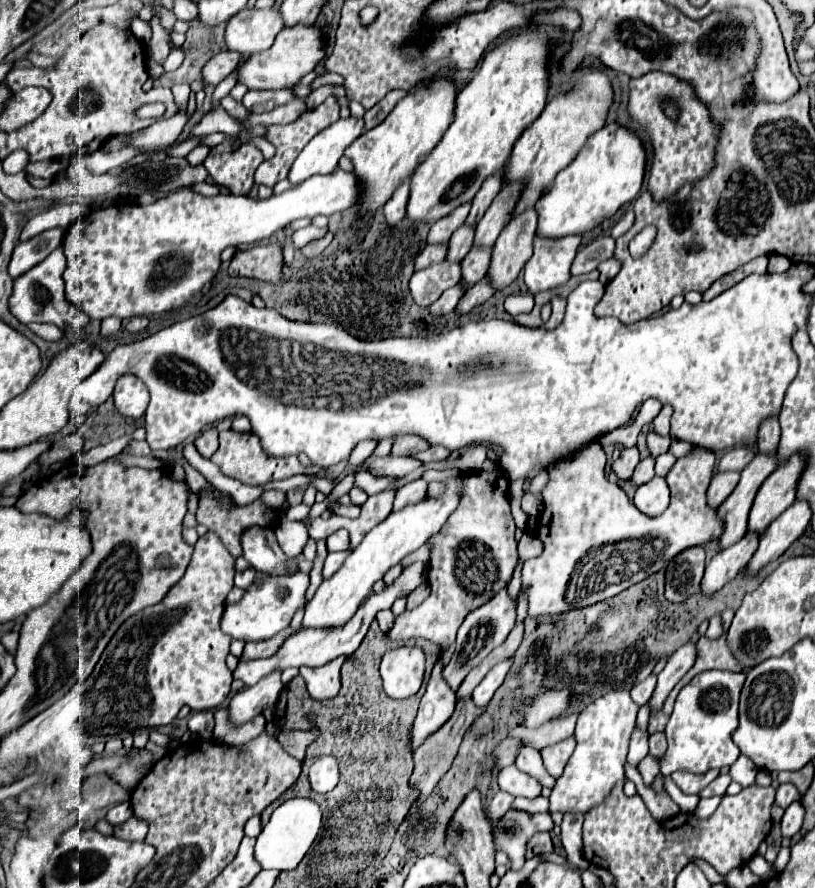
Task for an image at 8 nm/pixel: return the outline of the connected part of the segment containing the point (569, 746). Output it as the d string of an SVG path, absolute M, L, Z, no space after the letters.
M567 738L563 742L557 742L549 748L541 750L541 758L543 758L543 766L549 774L563 774L563 768L567 764L567 760L571 758L575 750L575 738Z

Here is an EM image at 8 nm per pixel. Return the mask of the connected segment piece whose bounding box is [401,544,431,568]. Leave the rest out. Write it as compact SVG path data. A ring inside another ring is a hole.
M425 544L425 546L421 546L421 550L415 550L413 554L405 556L405 558L401 560L401 566L405 568L405 566L409 566L409 564L417 562L417 560L421 560L421 562L429 562L429 552L431 552L431 548Z

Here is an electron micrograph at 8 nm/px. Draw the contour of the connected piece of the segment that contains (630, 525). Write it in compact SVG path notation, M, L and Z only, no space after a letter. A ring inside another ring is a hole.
M591 442L591 444L583 446L581 450L577 450L577 454L571 454L571 456L563 458L561 462L549 466L549 470L547 470L547 474L549 474L549 482L547 482L547 486L545 486L543 492L541 492L543 498L545 498L545 512L551 512L549 534L543 538L545 550L543 550L543 554L541 554L539 558L531 558L531 560L527 560L527 562L523 564L523 586L527 586L529 616L561 614L561 612L567 612L567 610L573 610L573 608L585 608L585 606L591 606L591 604L595 604L595 602L601 602L601 600L613 598L613 596L617 596L619 592L627 590L629 586L633 586L633 584L645 580L647 576L659 572L667 562L671 562L671 560L673 560L677 554L681 554L683 550L693 548L693 546L705 546L707 542L711 542L711 540L719 540L719 538L721 538L723 528L725 528L723 518L717 516L717 508L709 508L709 504L707 504L707 488L709 488L711 478L713 478L713 474L715 474L715 454L713 454L713 452L709 452L709 450L701 450L701 448L695 448L689 456L677 460L677 464L673 466L673 470L667 474L669 488L671 488L671 504L669 504L669 508L667 508L661 516L655 516L655 518L645 516L645 514L641 514L637 508L633 508L631 502L629 502L629 498L627 498L627 494L625 494L617 484L609 482L609 480L605 478L603 470L605 470L605 452L601 450L601 446L599 446L597 442ZM573 576L575 576L575 594L573 594L573 598L569 598L569 590L571 590L571 580L573 580Z

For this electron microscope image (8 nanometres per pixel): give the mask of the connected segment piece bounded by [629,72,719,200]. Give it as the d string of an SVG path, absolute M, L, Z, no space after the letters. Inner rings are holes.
M649 72L645 78L647 78L647 84L635 84L637 80L631 80L629 84L629 112L633 120L645 126L651 138L653 166L651 166L651 176L649 176L649 188L655 190L653 196L657 200L663 200L667 192L661 192L661 190L669 188L673 192L673 186L697 182L713 168L713 150L717 144L719 128L711 122L709 110L695 98L687 82L681 82L675 76L663 74L663 72ZM657 94L673 96L677 100L679 110L681 110L681 118L677 122L671 122L665 118L661 104L657 104L659 100Z

